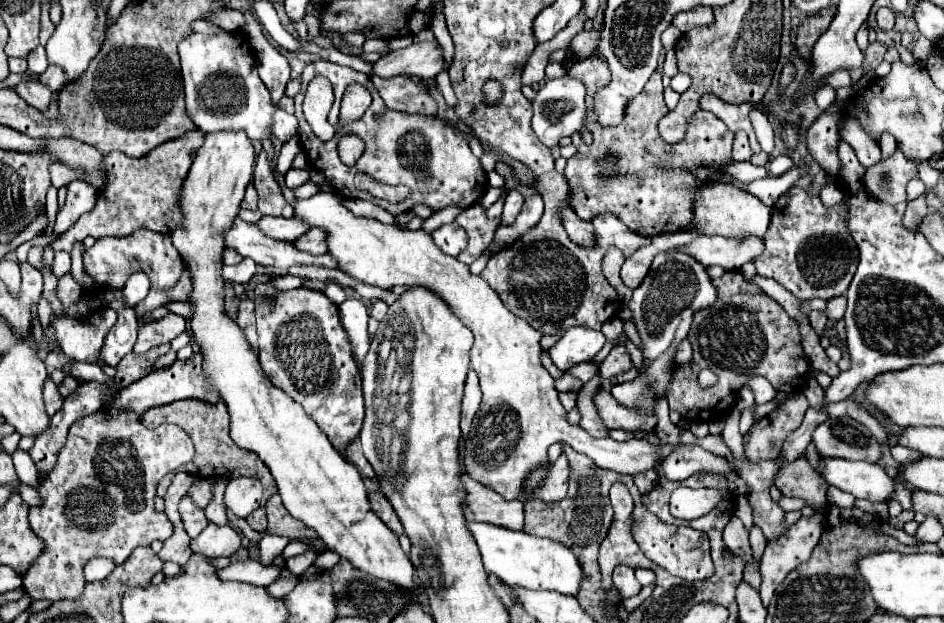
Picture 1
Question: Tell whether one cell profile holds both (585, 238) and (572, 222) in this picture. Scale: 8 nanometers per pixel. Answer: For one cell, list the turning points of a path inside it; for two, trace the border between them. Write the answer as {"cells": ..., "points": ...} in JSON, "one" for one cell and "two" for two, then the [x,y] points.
{"cells":"one","points":[[580,229]]}

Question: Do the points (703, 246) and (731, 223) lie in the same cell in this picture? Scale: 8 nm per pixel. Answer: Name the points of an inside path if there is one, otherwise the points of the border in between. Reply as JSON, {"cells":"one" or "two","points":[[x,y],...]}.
{"cells":"two","points":[[702,236],[722,236],[727,238],[734,238],[740,241],[743,241],[748,237],[762,238]]}

